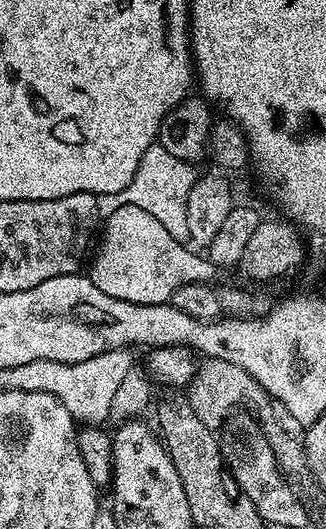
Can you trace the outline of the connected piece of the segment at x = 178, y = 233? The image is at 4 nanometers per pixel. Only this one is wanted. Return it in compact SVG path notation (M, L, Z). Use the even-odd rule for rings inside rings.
M158 143L151 145L149 151L141 155L139 166L129 185L120 193L104 193L98 198L99 212L108 215L118 208L125 207L126 204L141 207L142 210L153 215L165 230L173 235L173 238L186 242L189 237L186 203L197 176L196 170L191 169L194 169L192 162L182 161L177 155L169 155L169 151L165 151L165 147L161 147Z

